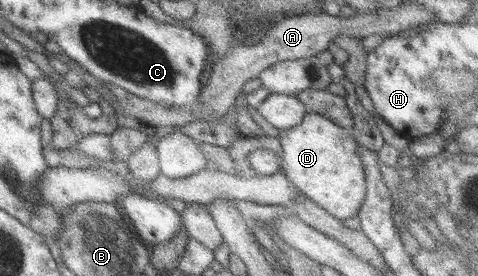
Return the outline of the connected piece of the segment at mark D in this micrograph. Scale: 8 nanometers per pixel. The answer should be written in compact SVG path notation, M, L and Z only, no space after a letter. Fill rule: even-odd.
M307 113L297 126L281 130L276 138L281 143L279 171L295 189L298 189L302 195L310 199L317 207L324 209L331 217L338 219L339 222L356 215L364 198L365 172L363 172L363 163L357 156L358 145L349 130L337 127L333 121L321 115Z

